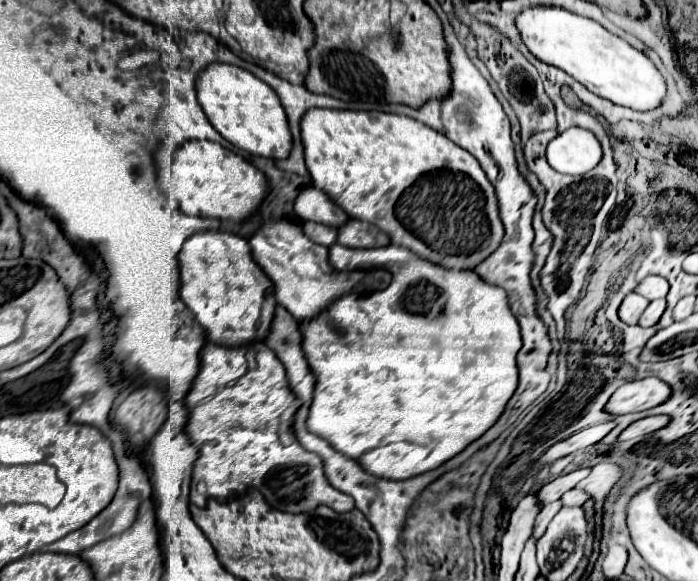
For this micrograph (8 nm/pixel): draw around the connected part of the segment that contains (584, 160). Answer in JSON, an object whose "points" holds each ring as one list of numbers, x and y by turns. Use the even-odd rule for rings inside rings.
{"points":[[580,127,556,135,546,147,548,165,564,175,582,175,598,165,602,147,596,137]]}

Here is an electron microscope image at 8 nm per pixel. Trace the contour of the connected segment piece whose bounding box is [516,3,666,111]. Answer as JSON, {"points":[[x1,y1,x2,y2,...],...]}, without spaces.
{"points":[[530,5,516,15,516,29,528,51,542,63,552,65,574,77,592,93,632,109,658,107,666,85,652,61,624,39,606,31,600,23,570,13,558,5]]}

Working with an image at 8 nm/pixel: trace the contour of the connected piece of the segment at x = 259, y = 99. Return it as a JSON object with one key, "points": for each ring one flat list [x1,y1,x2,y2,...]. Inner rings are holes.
{"points":[[210,63,196,77,196,97,212,127,238,149,270,159,290,153,292,137,278,95,250,71,230,63]]}

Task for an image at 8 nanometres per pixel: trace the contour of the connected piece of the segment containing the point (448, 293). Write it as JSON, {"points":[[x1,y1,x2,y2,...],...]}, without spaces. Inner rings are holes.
{"points":[[332,245,330,247,330,265,336,271,356,271,356,269,386,269,392,273,392,281,386,289,374,291,374,293,344,293,336,301,332,301,324,313,326,315,316,315,310,321,300,323,300,335,302,335,302,351,304,357,314,373,316,385,314,385,314,401,310,407,308,415,308,429,320,437,324,437,334,449,340,453,352,457,352,459,362,459,362,465,366,471,372,475,384,477,384,479,408,479,416,477,420,473,426,473,430,469,436,469,456,453,460,453,468,443,478,439,498,417,502,415,506,401,512,397,516,385,518,385,518,369,516,369,516,355,522,347,520,339,520,327,516,317,510,311,510,305,506,301,506,291,498,285,486,283,482,277,478,277,476,271,462,271,462,269,448,269,438,263,426,261,420,255,412,253,406,247,400,245,386,245,378,249,350,249,342,245]]}

